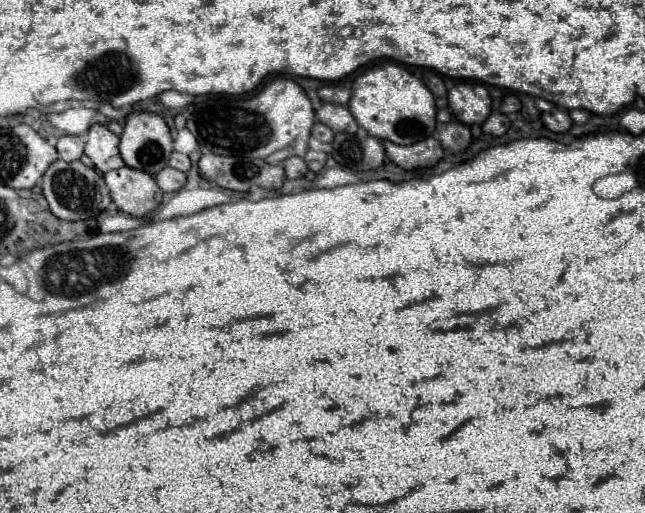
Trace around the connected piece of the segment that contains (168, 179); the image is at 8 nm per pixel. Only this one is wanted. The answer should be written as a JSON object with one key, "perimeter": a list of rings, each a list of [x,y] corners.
{"perimeter":[[[165,166],[165,170],[161,170],[161,172],[155,176],[155,180],[157,180],[157,184],[159,184],[159,188],[161,188],[163,192],[177,192],[177,190],[181,190],[181,188],[185,186],[187,176],[185,176],[185,172],[181,172],[181,170],[175,170],[175,168],[171,168],[171,166]]]}

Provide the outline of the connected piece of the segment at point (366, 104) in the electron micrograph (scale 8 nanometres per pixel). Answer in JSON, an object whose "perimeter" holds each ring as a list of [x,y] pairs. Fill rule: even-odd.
{"perimeter":[[[383,60],[371,66],[353,82],[349,110],[359,126],[363,126],[371,136],[395,144],[415,144],[425,140],[433,136],[437,126],[437,106],[431,90],[405,66],[393,60]]]}

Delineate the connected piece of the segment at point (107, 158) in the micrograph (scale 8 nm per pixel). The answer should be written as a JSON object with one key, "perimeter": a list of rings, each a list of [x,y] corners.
{"perimeter":[[[93,124],[85,134],[85,154],[93,160],[95,168],[101,172],[125,166],[117,146],[119,146],[119,136],[115,136],[103,124]]]}

